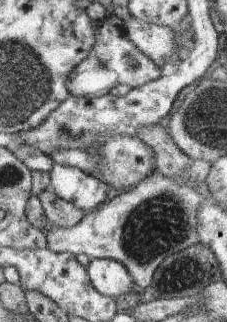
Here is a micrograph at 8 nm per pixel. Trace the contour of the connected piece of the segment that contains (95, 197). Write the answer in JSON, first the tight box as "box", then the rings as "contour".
{"box":[50,162,113,213],"contour":[[[54,162],[50,172],[51,190],[63,200],[72,202],[85,213],[98,207],[113,194],[99,179],[80,168]]]}

